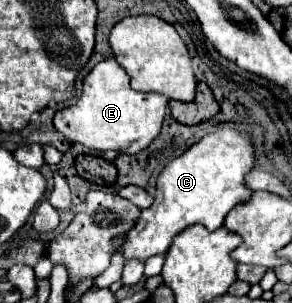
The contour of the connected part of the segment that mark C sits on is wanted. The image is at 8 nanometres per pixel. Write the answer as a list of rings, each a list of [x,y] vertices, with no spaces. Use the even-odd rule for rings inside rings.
[[[220,130],[204,136],[160,172],[156,182],[154,204],[142,210],[134,228],[112,240],[114,252],[122,254],[124,262],[146,262],[150,256],[164,256],[174,236],[192,224],[200,222],[210,232],[218,230],[226,214],[238,202],[246,202],[250,198],[252,190],[244,186],[244,174],[252,166],[254,148],[248,136],[238,134],[234,130]]]

